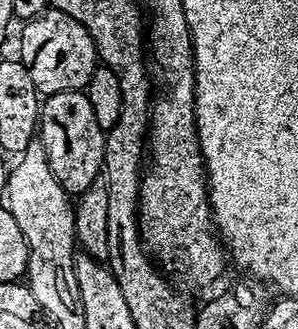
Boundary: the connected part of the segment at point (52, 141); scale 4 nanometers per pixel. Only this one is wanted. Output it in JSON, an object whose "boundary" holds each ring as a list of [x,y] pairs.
{"boundary":[[[83,91],[69,93],[53,93],[42,100],[39,113],[37,137],[45,145],[45,157],[49,157],[49,169],[53,169],[53,177],[69,193],[78,193],[89,189],[95,179],[100,178],[103,170],[103,140],[105,132],[97,125],[97,117],[93,113],[93,105],[89,105],[89,97]]]}

